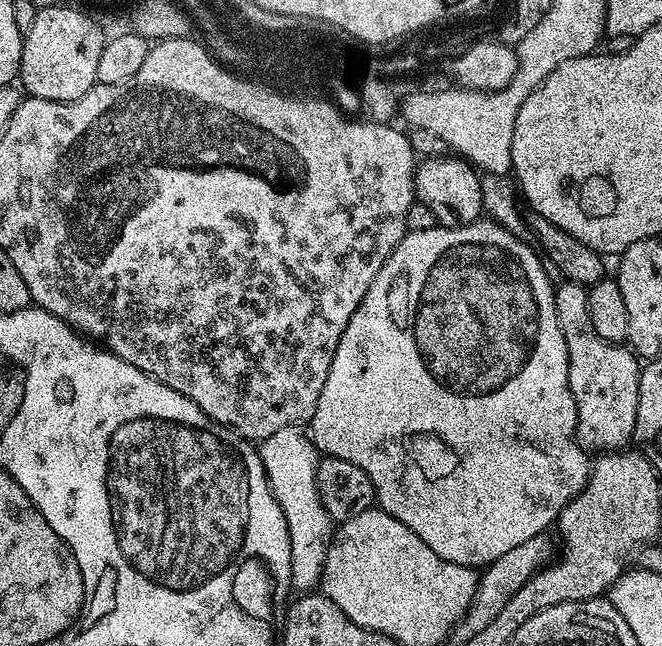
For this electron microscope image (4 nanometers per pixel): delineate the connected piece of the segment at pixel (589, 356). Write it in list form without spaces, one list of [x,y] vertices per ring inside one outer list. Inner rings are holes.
[[[564,280],[557,283],[554,288],[554,310],[558,314],[558,326],[562,330],[562,338],[566,338],[566,354],[568,355],[568,385],[570,394],[574,394],[576,403],[576,443],[581,448],[592,454],[603,454],[605,452],[615,452],[623,449],[627,440],[631,441],[636,435],[636,419],[638,418],[638,386],[640,385],[641,361],[638,359],[631,347],[624,344],[611,344],[606,342],[606,338],[600,337],[594,330],[594,325],[590,322],[590,305],[586,302],[588,289],[583,284],[575,284],[573,280]]]

